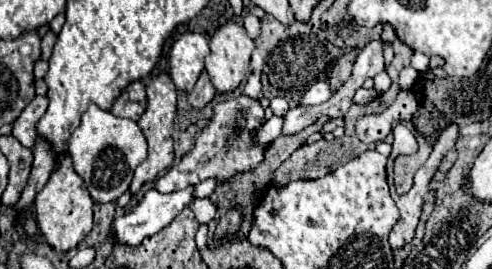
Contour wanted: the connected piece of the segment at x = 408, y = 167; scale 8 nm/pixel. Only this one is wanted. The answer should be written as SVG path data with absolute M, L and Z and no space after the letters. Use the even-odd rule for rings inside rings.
M403 122L412 131L417 139L417 153L413 155L401 155L394 162L394 181L397 193L405 195L413 185L413 175L415 171L427 161L431 153L431 145L425 143L425 139L415 130L413 122Z

